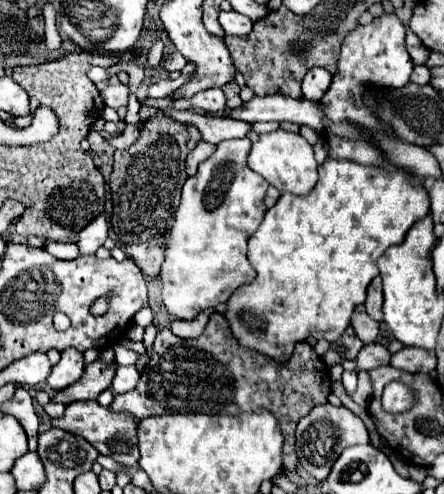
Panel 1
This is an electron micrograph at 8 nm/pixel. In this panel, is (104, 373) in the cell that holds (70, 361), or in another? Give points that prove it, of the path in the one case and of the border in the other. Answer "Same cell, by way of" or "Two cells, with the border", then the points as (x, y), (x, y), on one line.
Two cells, with the border (57, 390), (66, 389), (67, 387), (69, 387), (69, 385), (73, 385), (73, 383), (76, 383), (83, 376), (84, 368), (86, 366)

